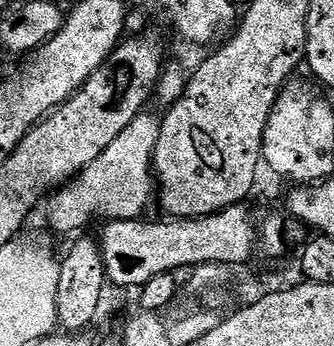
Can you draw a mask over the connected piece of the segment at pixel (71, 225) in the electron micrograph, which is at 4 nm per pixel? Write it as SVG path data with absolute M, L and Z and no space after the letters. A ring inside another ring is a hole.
M141 112L97 160L71 183L57 188L44 205L49 227L62 235L76 235L96 217L106 217L108 221L143 218L156 195L152 155L160 136L160 125L158 115Z

